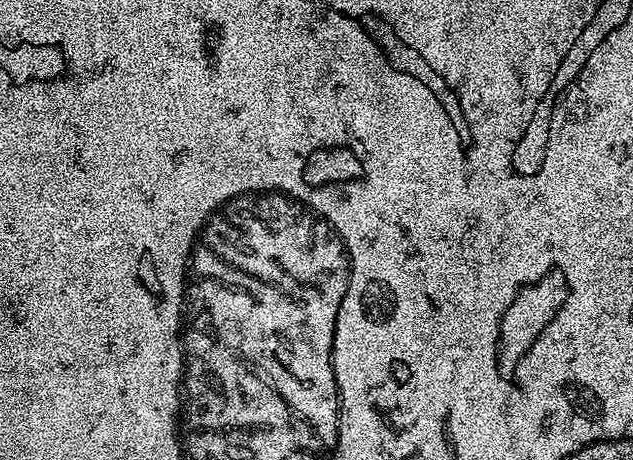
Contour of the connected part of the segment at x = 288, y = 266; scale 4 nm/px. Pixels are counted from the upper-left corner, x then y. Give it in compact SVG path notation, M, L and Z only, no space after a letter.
M244 188L244 192L224 196L196 224L180 276L356 276L356 260L352 260L352 248L348 248L344 232L316 204L300 200L288 188Z

